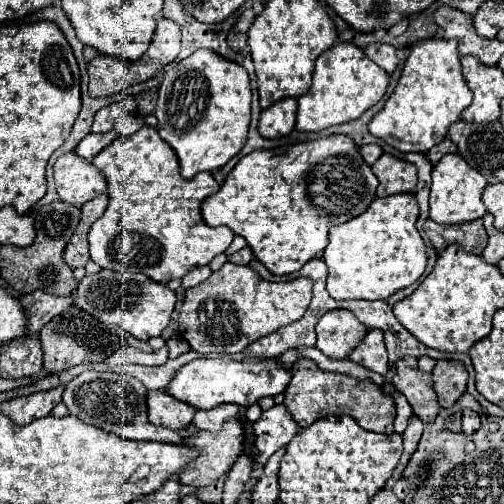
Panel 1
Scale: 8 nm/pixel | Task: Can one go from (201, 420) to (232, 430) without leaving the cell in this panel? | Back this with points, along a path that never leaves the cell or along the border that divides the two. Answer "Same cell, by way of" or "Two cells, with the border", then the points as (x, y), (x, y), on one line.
Two cells, with the border (200, 430), (205, 430), (208, 432), (217, 432), (223, 428), (223, 425), (229, 419), (239, 418)

